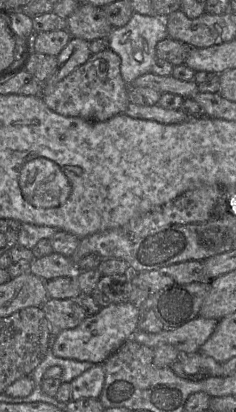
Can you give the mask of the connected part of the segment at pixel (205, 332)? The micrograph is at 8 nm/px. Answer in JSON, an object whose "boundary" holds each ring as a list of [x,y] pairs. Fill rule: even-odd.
{"boundary":[[[198,316],[176,329],[163,329],[158,333],[136,330],[131,339],[152,349],[172,345],[180,353],[196,353],[213,334],[218,322]]]}

